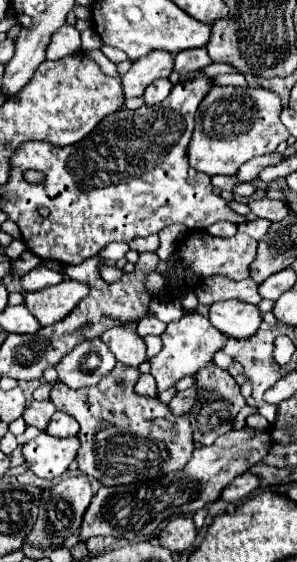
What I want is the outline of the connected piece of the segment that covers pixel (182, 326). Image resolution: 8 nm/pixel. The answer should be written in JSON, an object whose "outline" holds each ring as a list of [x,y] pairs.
{"outline":[[[198,313],[184,315],[178,321],[168,323],[168,329],[162,335],[162,343],[164,343],[162,351],[150,359],[152,375],[158,383],[158,391],[170,389],[184,375],[194,375],[200,367],[208,365],[212,361],[214,353],[224,349],[226,341],[228,341],[228,337],[224,337],[224,333],[220,333],[204,315],[198,315]]]}

